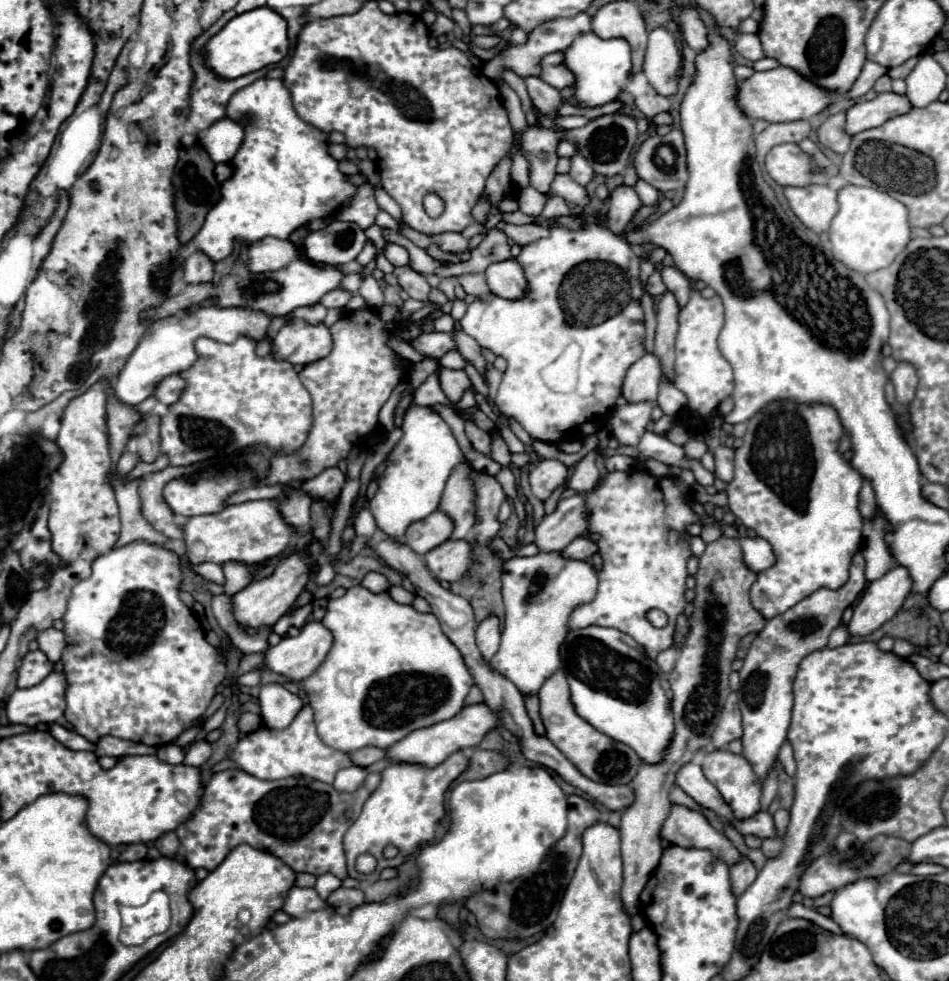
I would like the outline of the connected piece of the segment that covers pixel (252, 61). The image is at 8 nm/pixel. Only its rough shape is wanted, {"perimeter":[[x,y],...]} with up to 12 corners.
{"perimeter":[[270,8],[232,18],[202,48],[204,66],[234,80],[288,54]]}

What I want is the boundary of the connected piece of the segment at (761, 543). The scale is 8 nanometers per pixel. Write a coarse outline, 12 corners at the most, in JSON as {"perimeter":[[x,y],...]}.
{"perimeter":[[740,538],[742,560],[752,572],[772,566],[764,538]]}

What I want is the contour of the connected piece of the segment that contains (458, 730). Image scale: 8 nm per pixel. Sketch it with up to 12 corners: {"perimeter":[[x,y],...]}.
{"perimeter":[[486,704],[412,730],[386,748],[392,764],[434,768],[478,746],[500,720]]}

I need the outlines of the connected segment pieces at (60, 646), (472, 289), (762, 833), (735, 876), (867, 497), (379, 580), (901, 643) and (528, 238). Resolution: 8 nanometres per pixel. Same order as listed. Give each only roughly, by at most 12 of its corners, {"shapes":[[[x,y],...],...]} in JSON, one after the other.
{"shapes":[[[56,628],[38,632],[40,650],[52,664],[62,656],[64,634]],[[462,274],[458,282],[468,294],[488,296],[484,274]],[[758,812],[736,824],[740,834],[778,838],[774,818]],[[748,858],[730,868],[732,894],[740,896],[756,880]],[[864,480],[860,490],[862,518],[872,518],[876,514],[876,500],[868,480]],[[368,572],[362,586],[370,592],[386,592],[390,584],[382,574]],[[906,640],[894,642],[894,656],[908,658],[916,648]],[[506,224],[504,232],[518,246],[548,236],[538,224]]]}

